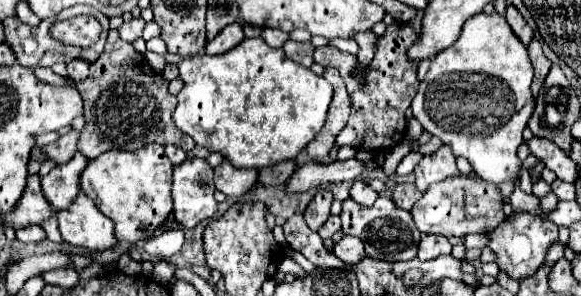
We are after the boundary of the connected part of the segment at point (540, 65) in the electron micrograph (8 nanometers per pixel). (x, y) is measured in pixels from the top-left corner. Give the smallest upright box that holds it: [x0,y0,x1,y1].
[527,39,551,95]

